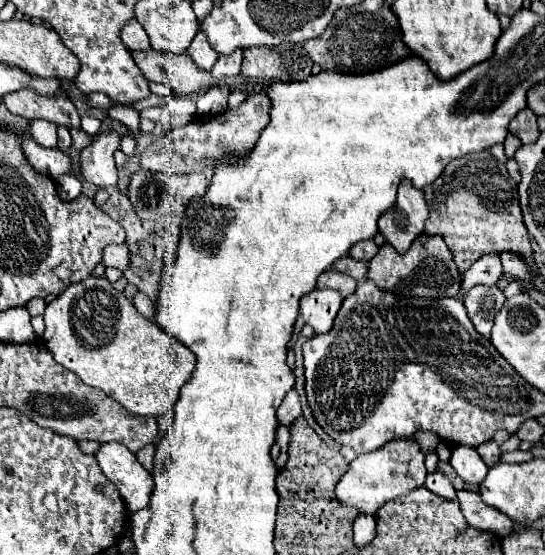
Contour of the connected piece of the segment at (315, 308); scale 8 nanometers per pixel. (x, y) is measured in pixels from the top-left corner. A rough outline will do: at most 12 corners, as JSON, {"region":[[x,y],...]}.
{"region":[[317,288],[301,316],[317,334],[333,326],[343,296]]}

